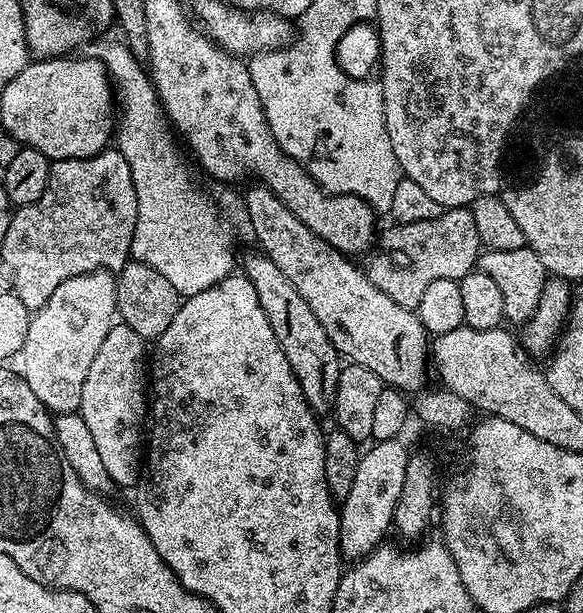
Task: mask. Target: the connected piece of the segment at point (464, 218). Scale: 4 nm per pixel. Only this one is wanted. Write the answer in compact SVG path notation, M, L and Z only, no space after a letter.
M471 207L445 208L438 218L409 224L393 223L391 227L379 233L367 257L366 271L370 282L374 282L386 298L394 298L398 306L414 310L418 302L422 302L422 293L432 283L441 278L460 281L477 267L482 245Z

